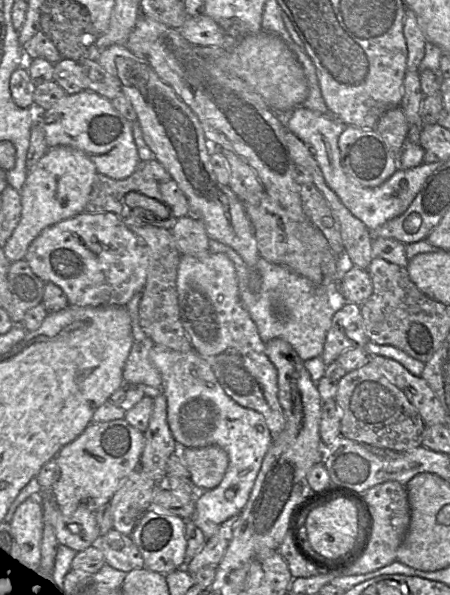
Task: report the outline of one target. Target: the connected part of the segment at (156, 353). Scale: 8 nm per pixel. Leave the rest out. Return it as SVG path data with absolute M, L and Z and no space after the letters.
M154 345L149 359L162 378L160 391L167 399L167 422L179 448L218 446L229 458L221 483L209 491L199 491L190 521L210 539L220 525L244 509L272 436L262 414L234 402L218 383L210 365L195 350L178 352Z

